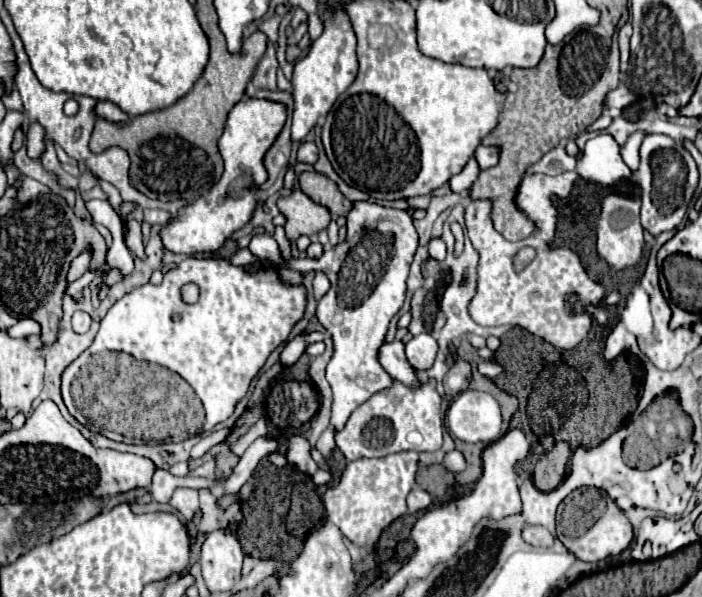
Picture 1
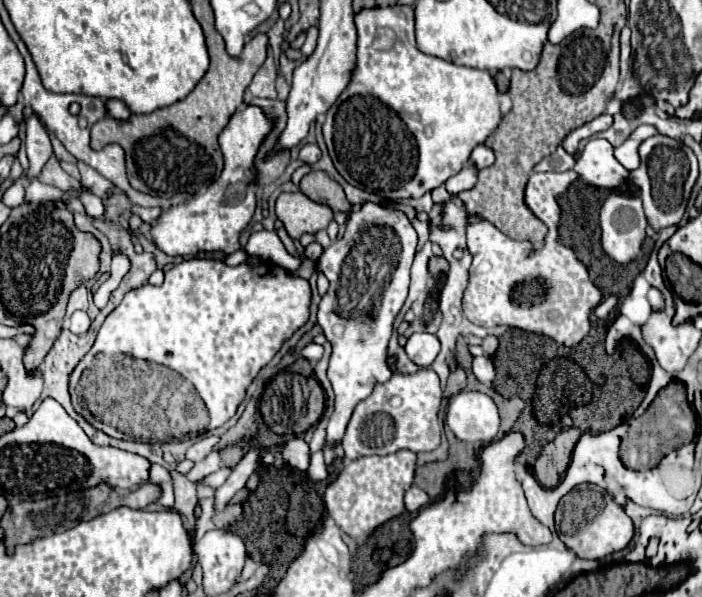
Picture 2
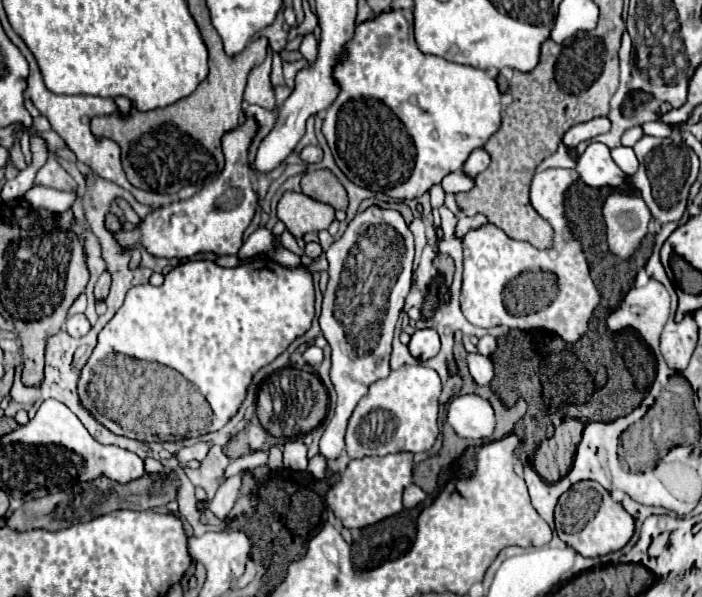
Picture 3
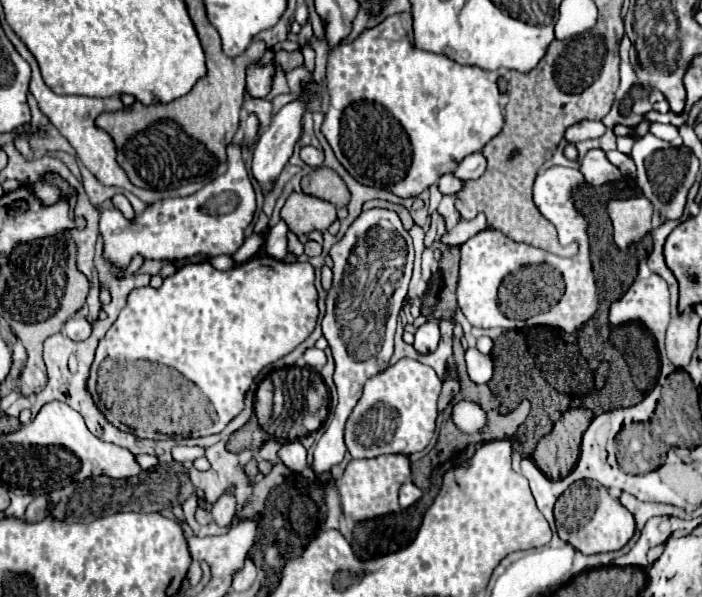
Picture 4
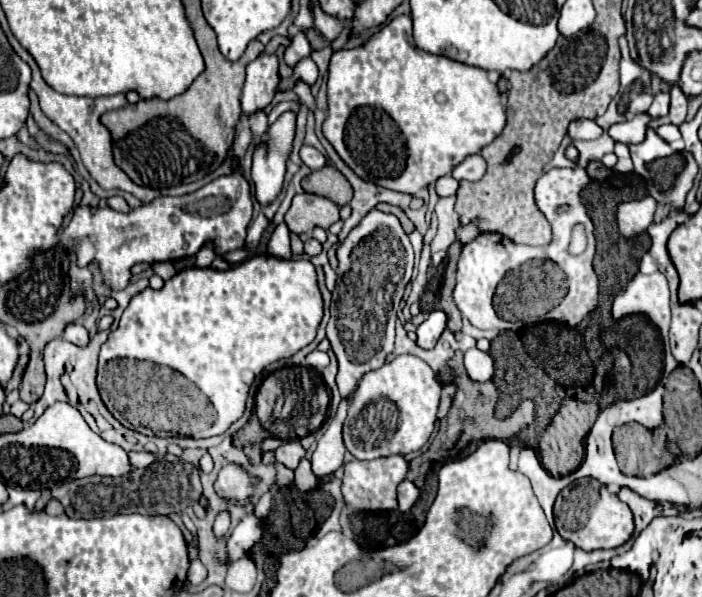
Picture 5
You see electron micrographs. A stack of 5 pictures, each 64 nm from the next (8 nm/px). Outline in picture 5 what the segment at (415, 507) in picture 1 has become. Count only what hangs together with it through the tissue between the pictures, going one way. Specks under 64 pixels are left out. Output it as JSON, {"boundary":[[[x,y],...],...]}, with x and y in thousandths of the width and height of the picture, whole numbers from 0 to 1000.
{"boundary":[[[573,804],[567,811],[567,851],[573,858],[581,858],[587,844],[595,838],[595,831],[598,831],[598,821],[584,804]]]}

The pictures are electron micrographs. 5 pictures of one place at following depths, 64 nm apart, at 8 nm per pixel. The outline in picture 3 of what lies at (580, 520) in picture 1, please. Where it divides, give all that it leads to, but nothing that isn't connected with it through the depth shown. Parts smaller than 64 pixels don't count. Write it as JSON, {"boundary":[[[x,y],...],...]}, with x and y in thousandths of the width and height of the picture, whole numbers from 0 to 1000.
{"boundary":[[[843,804],[818,811],[803,831],[798,831],[789,868],[792,868],[792,891],[798,905],[803,905],[823,928],[838,935],[886,921],[903,894],[900,864],[886,851],[883,841],[875,841],[869,834],[866,821],[860,821],[852,807]]]}

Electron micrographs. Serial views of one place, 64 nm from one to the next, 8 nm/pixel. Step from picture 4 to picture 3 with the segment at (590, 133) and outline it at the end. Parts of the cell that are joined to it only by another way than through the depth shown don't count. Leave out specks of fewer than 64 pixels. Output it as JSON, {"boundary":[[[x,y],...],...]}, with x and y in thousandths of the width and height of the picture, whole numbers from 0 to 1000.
{"boundary":[[[843,198],[838,204],[829,204],[829,208],[815,211],[803,224],[803,241],[806,241],[806,248],[821,248],[829,235],[849,231],[849,228],[866,221],[866,218],[869,218],[869,201],[866,198]]]}

